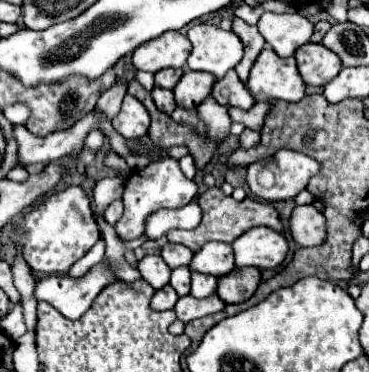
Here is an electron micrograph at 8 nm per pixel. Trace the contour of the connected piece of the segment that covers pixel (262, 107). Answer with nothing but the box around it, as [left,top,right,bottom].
[229,101,271,131]

